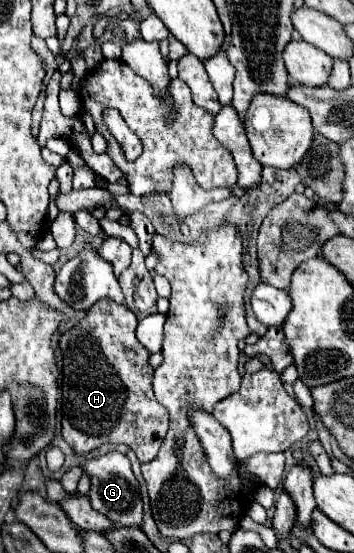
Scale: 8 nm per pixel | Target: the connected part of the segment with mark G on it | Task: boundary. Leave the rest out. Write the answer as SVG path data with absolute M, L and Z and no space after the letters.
M107 452L103 456L97 458L89 458L81 464L81 470L91 478L91 490L89 490L89 502L91 506L101 512L103 516L107 516L111 522L115 522L117 526L141 526L141 518L143 518L143 502L141 502L141 494L139 494L139 486L137 480L131 472L131 464L129 458L121 452Z

